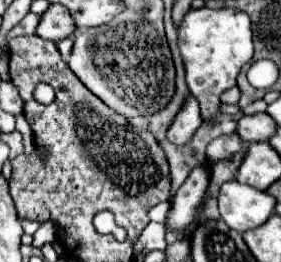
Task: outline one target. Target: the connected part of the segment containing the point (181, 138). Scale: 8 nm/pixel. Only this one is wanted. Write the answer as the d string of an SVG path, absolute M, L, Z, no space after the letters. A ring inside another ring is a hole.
M186 96L180 112L176 114L176 118L172 120L166 136L170 142L174 142L176 146L186 144L194 132L200 128L202 118L200 118L200 108L198 108L198 100L194 96Z

